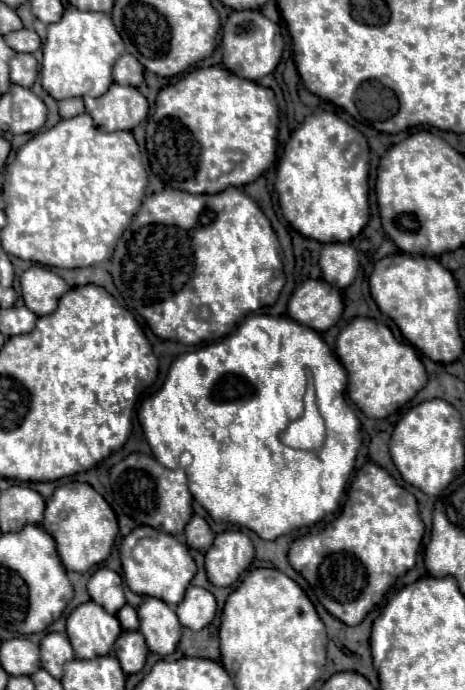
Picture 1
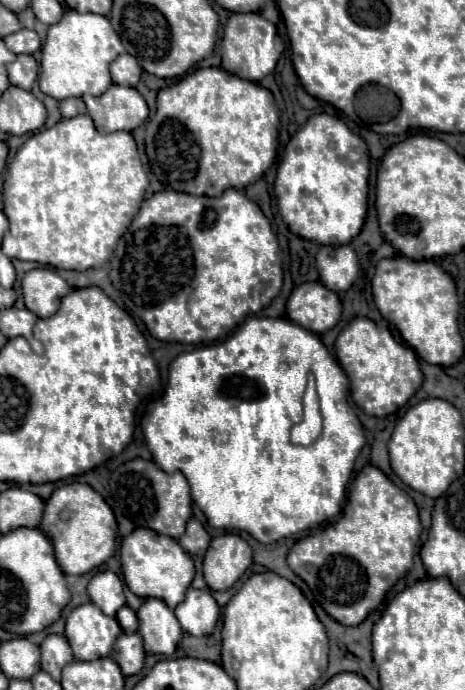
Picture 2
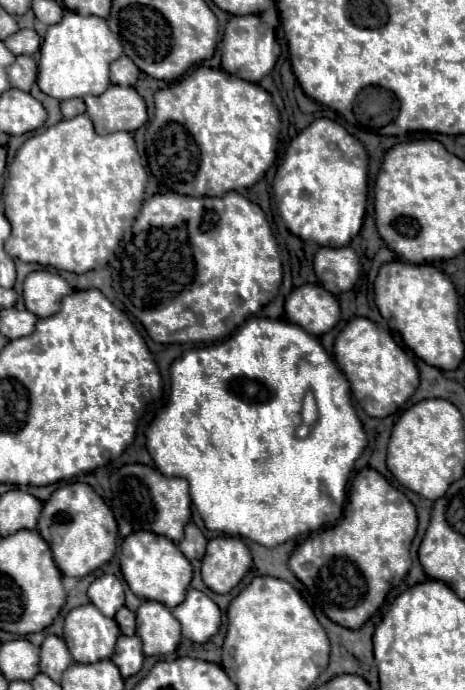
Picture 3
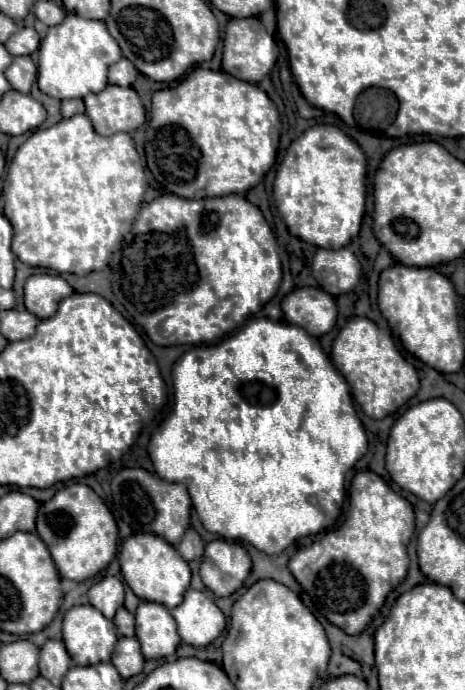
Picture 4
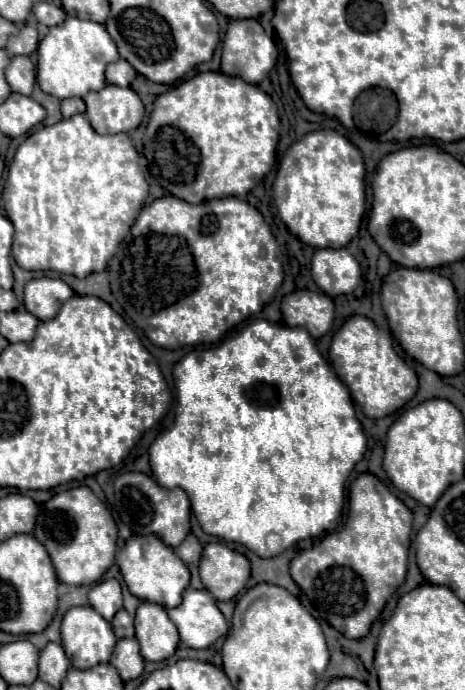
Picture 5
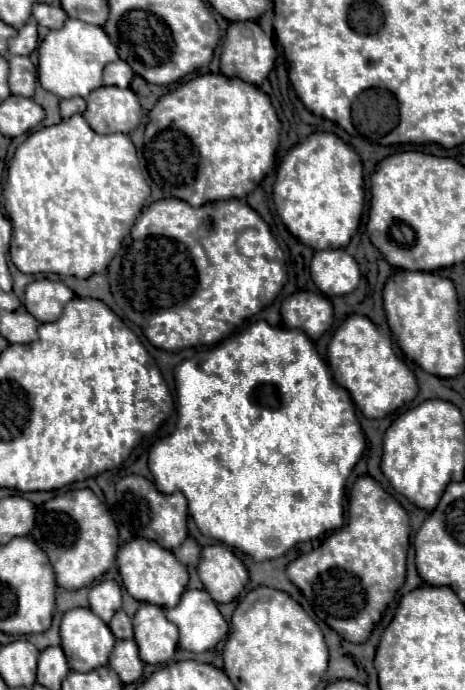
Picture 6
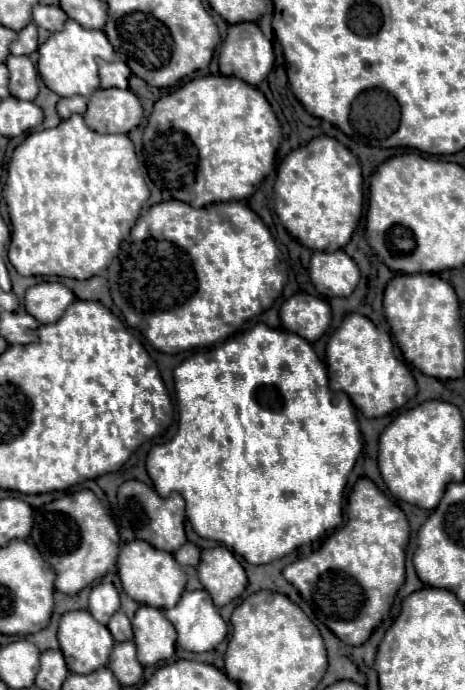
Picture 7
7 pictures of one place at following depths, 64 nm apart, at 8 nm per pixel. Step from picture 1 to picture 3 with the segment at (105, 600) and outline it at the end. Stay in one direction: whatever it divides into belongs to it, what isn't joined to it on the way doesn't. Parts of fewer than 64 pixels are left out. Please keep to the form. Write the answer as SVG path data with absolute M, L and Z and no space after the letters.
M102 574L90 584L88 598L104 616L114 618L116 610L124 606L124 586L114 574Z

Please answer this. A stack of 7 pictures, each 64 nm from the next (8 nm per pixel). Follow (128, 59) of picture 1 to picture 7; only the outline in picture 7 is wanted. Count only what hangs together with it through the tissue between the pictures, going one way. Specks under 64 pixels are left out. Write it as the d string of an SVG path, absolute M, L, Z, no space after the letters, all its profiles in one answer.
M120 60L100 64L100 88L128 88L130 74L130 68Z

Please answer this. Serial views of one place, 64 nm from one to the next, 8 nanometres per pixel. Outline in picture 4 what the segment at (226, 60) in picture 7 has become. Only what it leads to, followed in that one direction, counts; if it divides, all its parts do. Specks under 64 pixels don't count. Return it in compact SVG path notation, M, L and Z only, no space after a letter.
M232 18L224 32L224 58L222 70L244 80L244 82L260 82L274 68L278 58L278 46L274 35L268 34L258 18Z

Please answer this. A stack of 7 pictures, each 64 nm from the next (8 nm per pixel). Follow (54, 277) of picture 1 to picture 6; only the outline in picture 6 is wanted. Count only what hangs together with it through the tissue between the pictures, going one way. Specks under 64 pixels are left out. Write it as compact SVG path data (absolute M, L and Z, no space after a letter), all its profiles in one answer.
M36 280L26 288L24 306L26 310L36 316L38 322L52 322L58 320L64 304L74 298L74 292L54 280Z

